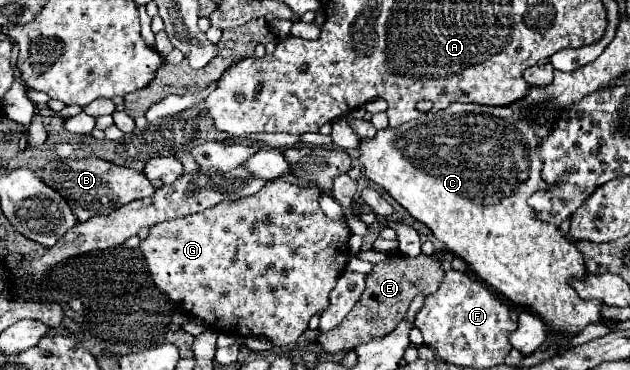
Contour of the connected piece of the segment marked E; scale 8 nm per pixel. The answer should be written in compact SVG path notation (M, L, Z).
M390 253L388 259L382 263L376 263L374 269L366 275L366 289L360 297L360 301L354 305L354 309L346 315L338 327L334 327L328 333L318 335L320 347L330 353L346 353L356 349L362 343L372 341L374 337L388 335L398 327L398 323L404 319L410 301L416 295L430 295L438 289L440 281L444 277L444 269L440 267L440 261L428 255L418 255L418 257L406 257L402 253Z

